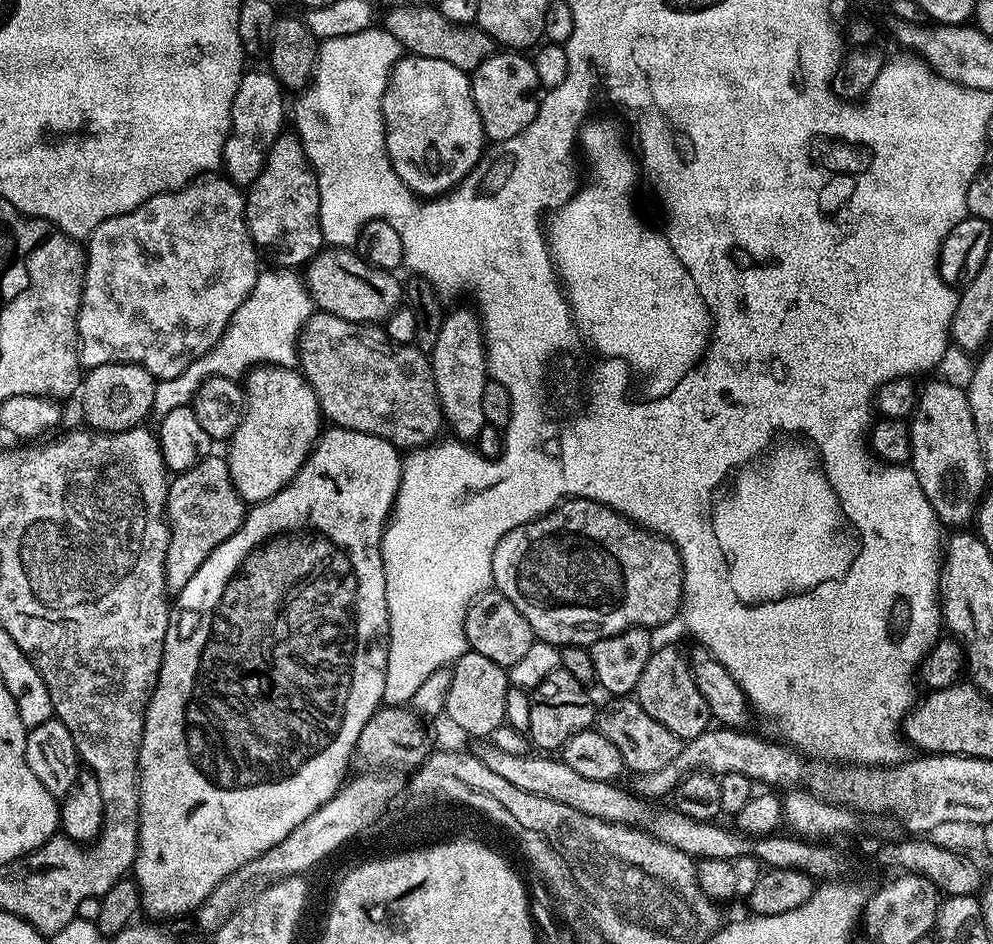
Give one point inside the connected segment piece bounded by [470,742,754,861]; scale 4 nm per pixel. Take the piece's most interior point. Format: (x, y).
(540, 775)

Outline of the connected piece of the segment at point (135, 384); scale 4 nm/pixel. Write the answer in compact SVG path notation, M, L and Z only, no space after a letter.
M107 364L87 369L78 389L80 412L89 429L98 432L127 432L145 423L154 406L158 381L141 364Z

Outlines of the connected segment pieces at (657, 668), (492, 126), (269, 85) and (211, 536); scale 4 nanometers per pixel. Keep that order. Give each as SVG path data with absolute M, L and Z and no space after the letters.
M657 647L653 651L650 662L642 670L642 678L638 678L638 686L634 693L635 700L642 710L654 718L654 722L662 722L670 734L674 734L681 742L698 738L698 734L707 732L714 717L710 706L706 706L706 698L698 694L698 686L694 686L694 678L689 661L676 648Z
M516 50L493 51L470 73L470 79L474 106L489 141L514 138L514 134L522 134L522 130L532 125L538 107L538 85L534 66L527 55Z
M248 70L241 76L238 94L234 94L232 103L232 128L228 131L222 155L223 171L233 184L247 186L258 178L270 146L285 127L283 95L285 93L271 71Z
M213 454L190 470L173 475L168 485L168 549L164 567L164 587L175 594L194 578L198 566L233 536L242 526L246 502L233 486L227 459Z

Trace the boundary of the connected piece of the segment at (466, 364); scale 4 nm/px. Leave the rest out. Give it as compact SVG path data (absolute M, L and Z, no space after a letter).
M460 310L445 317L442 331L430 353L436 397L439 399L441 417L452 430L457 441L471 443L484 428L482 412L482 387L488 379L487 356L484 353L483 332L473 311Z

